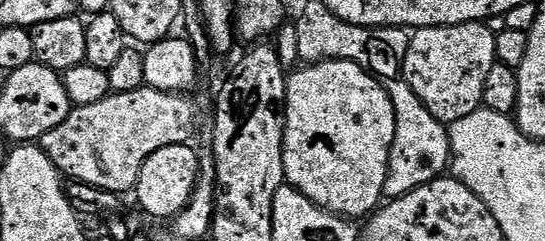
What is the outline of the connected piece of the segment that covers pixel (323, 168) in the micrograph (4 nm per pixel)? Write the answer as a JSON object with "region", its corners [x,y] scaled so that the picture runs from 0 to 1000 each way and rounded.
{"region":[[[582,253],[558,266],[549,282],[556,286],[545,290],[541,307],[536,299],[527,328],[527,448],[519,527],[519,726],[525,763],[552,793],[552,809],[560,809],[574,846],[600,867],[606,884],[617,884],[620,900],[659,909],[651,900],[668,896],[666,905],[672,905],[675,892],[686,888],[705,830],[703,780],[714,710],[714,643],[725,556],[725,465],[717,398],[703,373],[694,320],[672,303],[661,270],[646,253]]]}

